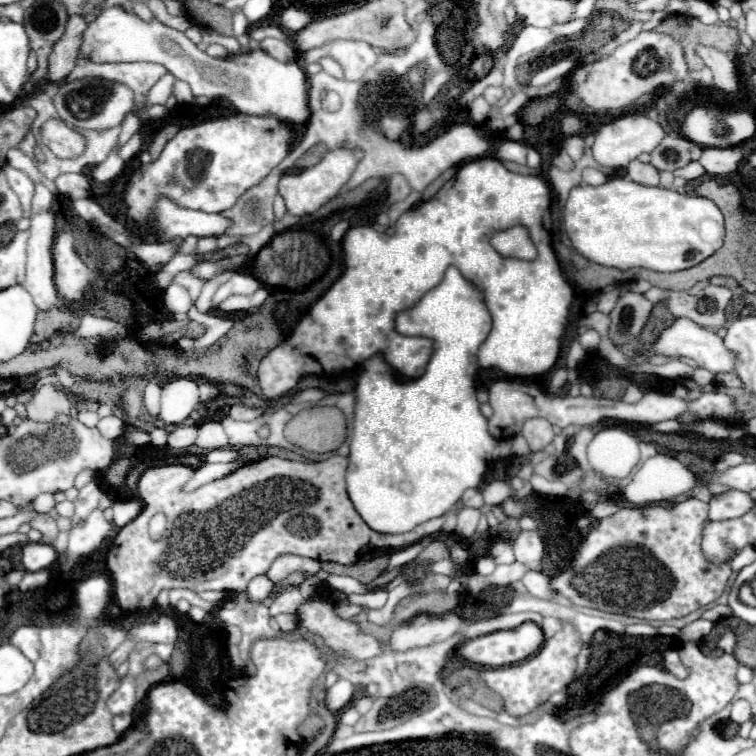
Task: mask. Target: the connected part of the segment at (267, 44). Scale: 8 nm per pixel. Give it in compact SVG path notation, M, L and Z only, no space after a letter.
M265 38L265 40L261 42L261 48L263 48L265 52L269 52L273 58L281 60L281 62L291 62L291 60L295 60L295 58L297 58L295 48L293 48L289 42L285 42L285 40Z

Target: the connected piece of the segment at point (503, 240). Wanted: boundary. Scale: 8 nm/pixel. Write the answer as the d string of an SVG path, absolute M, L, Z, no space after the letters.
M511 226L507 230L499 230L491 238L491 246L503 258L519 258L519 260L535 260L537 248L525 226Z

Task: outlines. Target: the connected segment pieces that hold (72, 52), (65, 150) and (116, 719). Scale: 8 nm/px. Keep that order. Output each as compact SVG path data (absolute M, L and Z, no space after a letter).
M71 16L65 36L55 44L49 56L49 80L61 82L65 80L77 62L77 48L81 44L81 34L87 28L83 16Z
M55 118L41 126L41 144L45 144L57 158L77 158L85 152L83 134Z
M113 714L113 718L111 718L111 726L119 734L119 739L123 736L125 730L131 728L131 724L133 724L133 716L131 714Z

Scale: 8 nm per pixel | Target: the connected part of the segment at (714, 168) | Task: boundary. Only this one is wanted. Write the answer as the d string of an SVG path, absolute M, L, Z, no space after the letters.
M739 144L733 148L703 148L701 164L711 176L727 176L737 170L737 164L749 152L747 144Z

